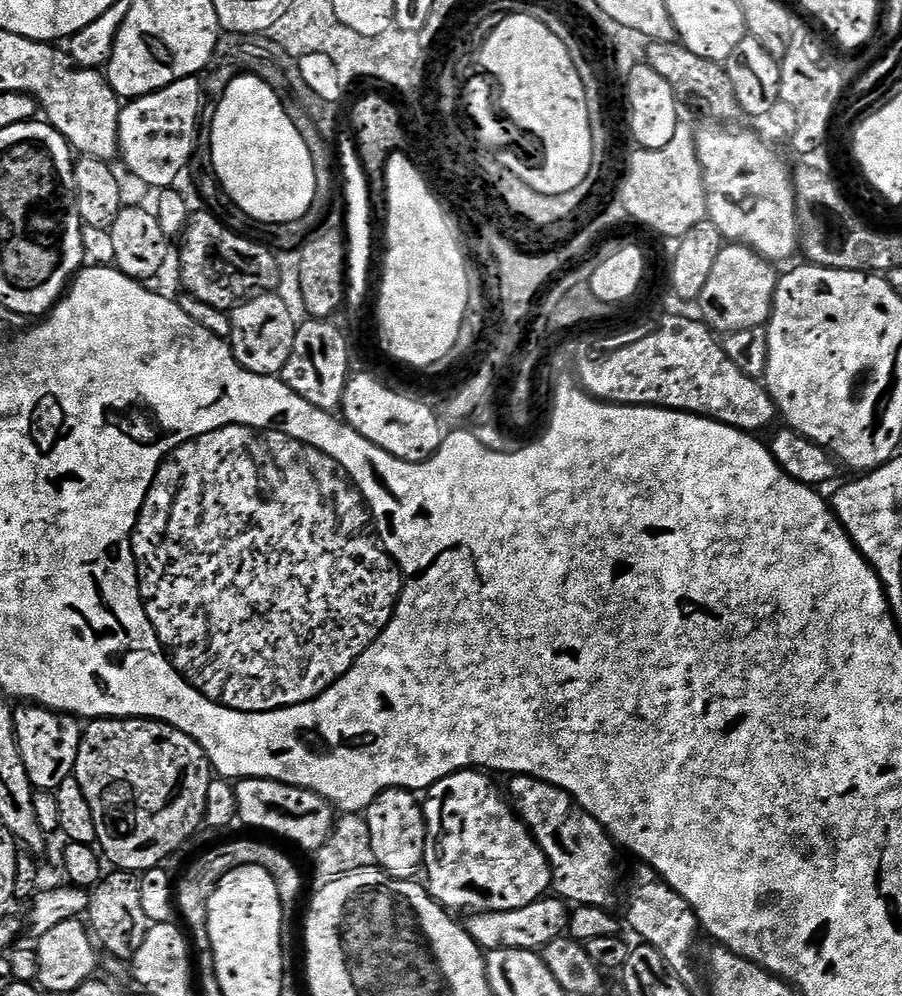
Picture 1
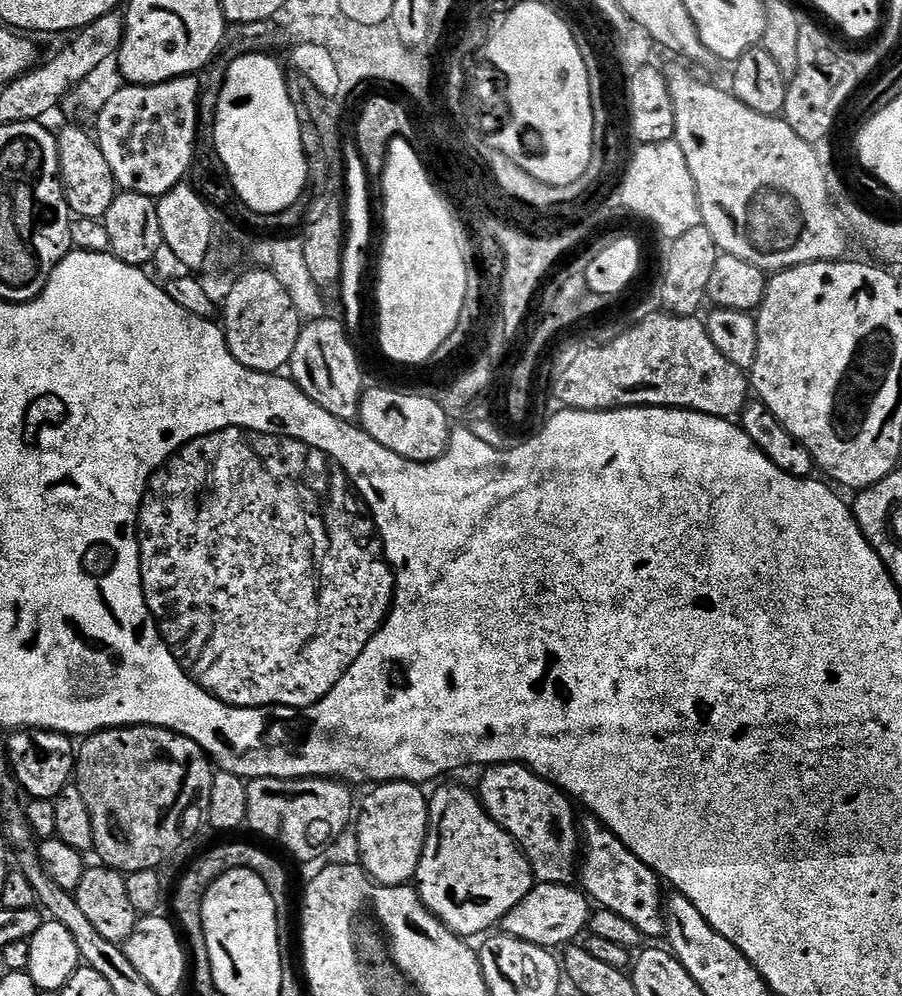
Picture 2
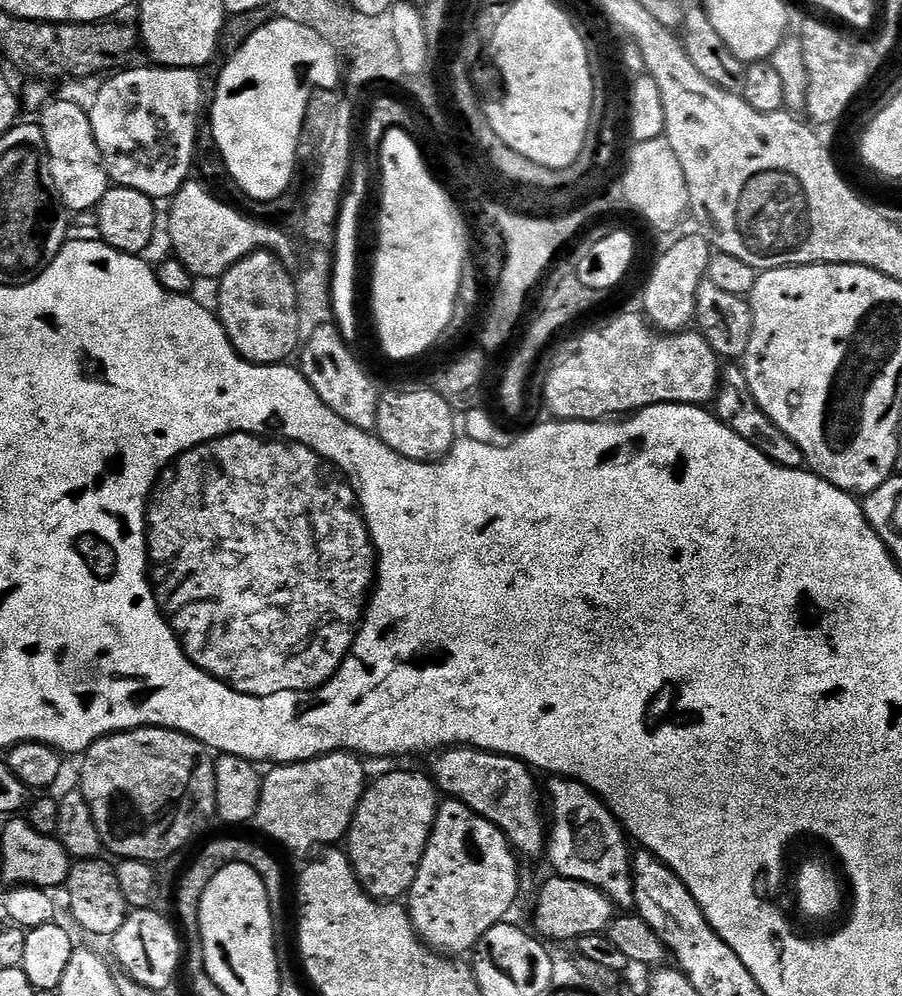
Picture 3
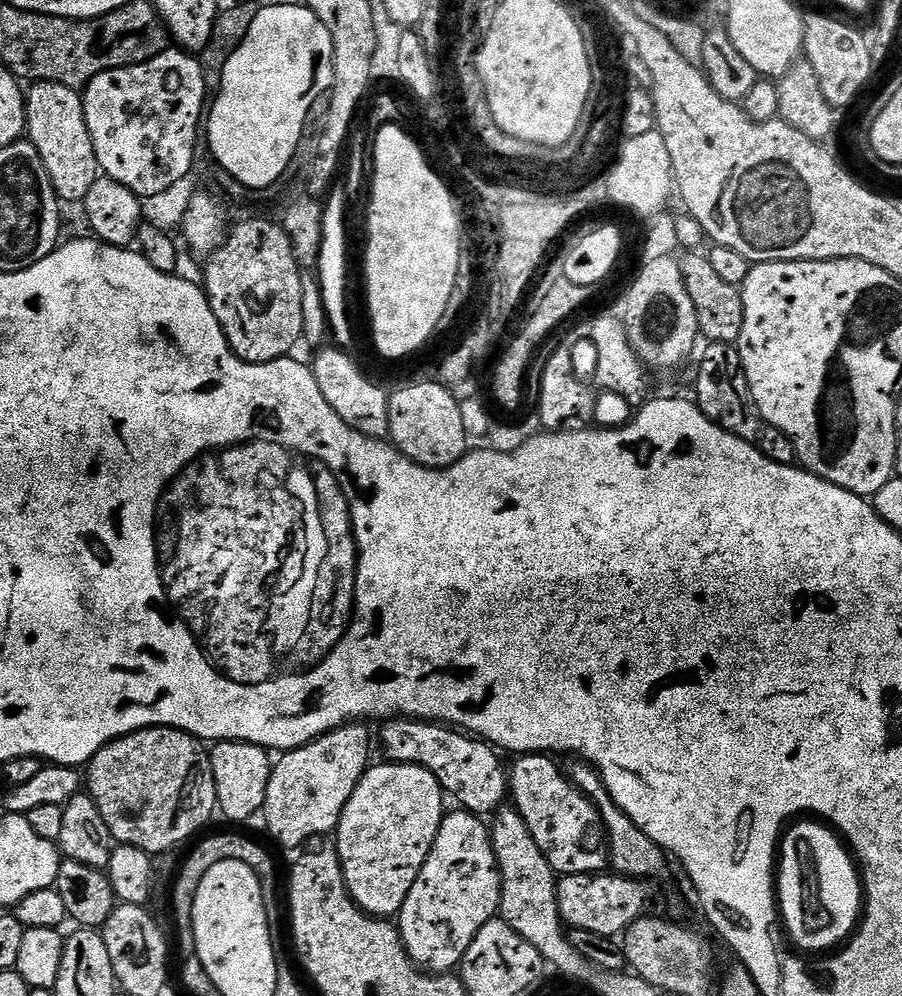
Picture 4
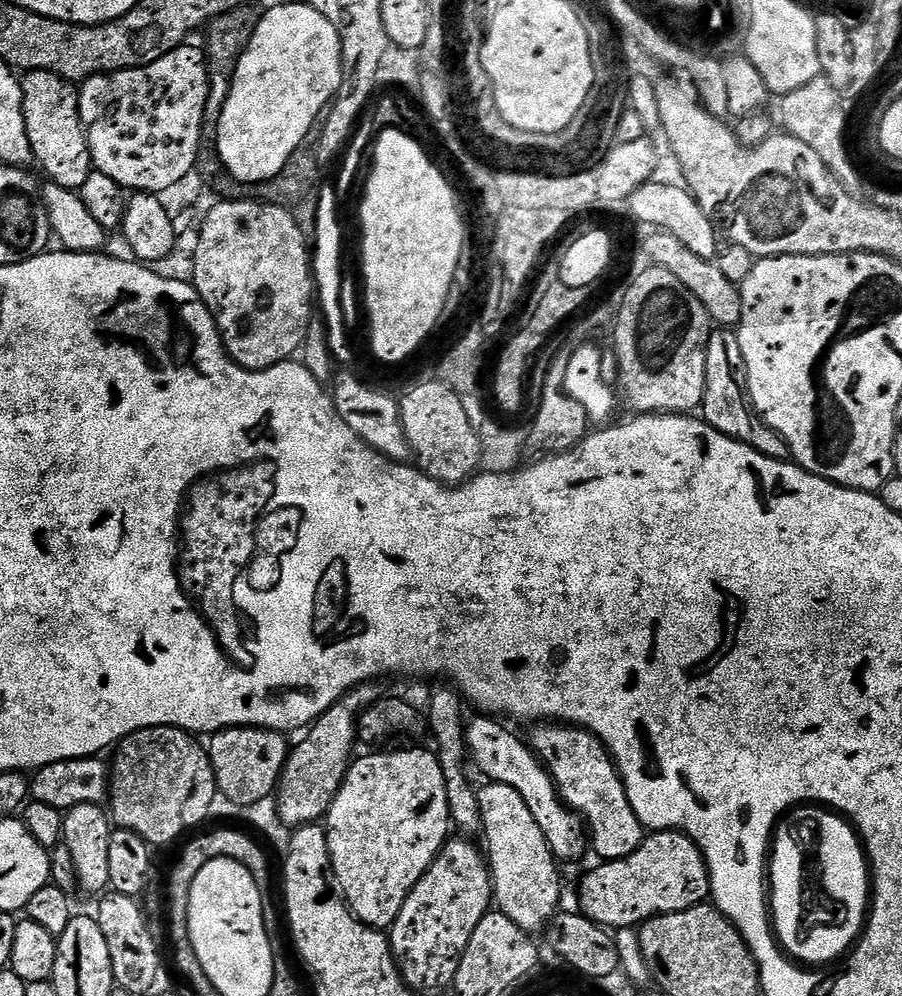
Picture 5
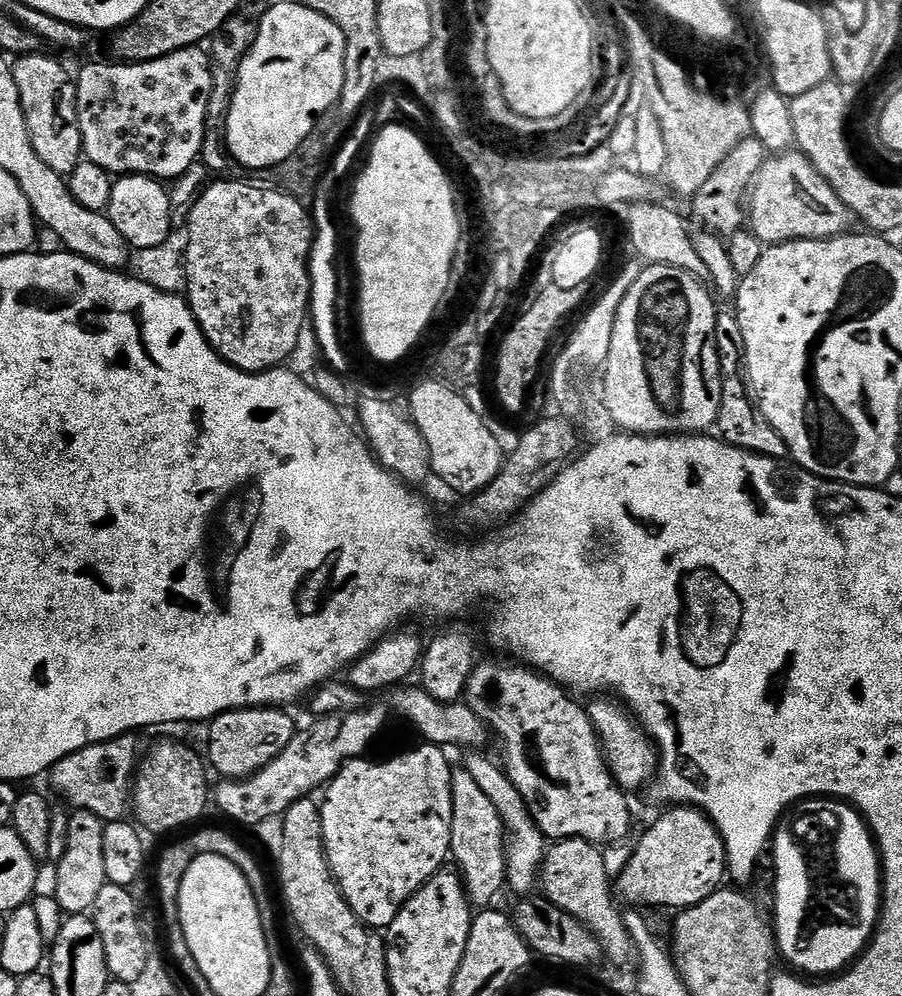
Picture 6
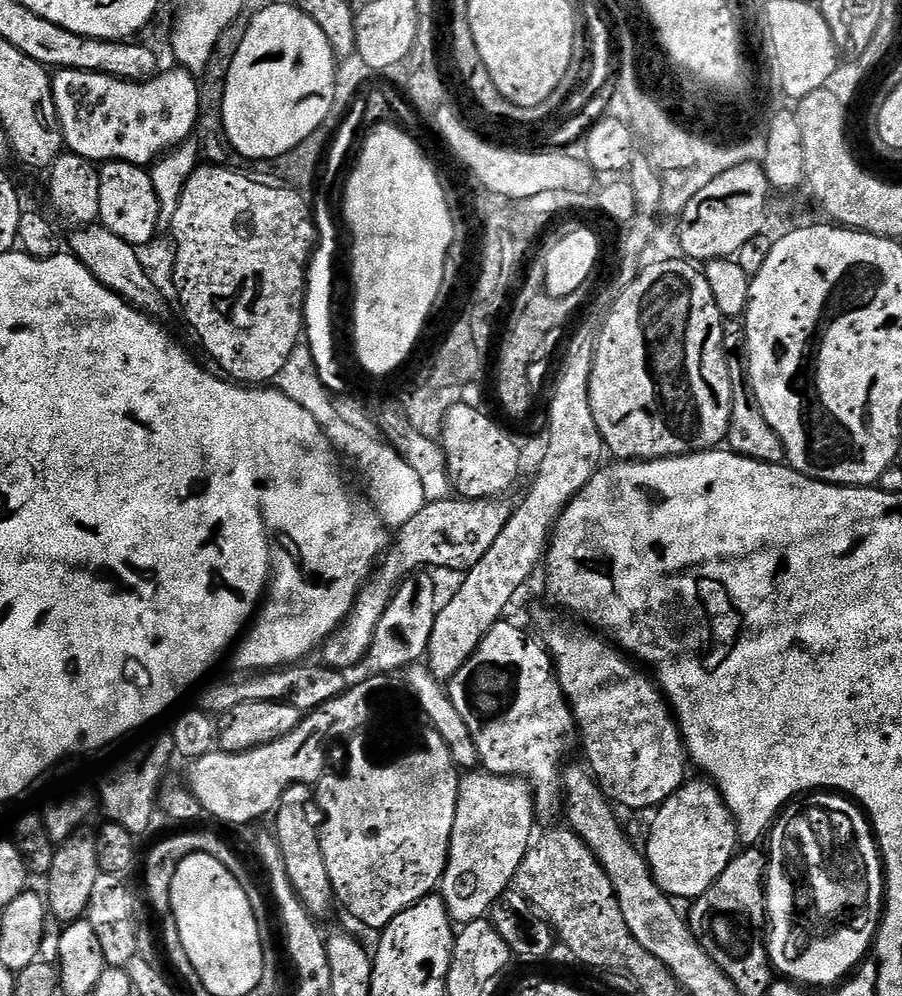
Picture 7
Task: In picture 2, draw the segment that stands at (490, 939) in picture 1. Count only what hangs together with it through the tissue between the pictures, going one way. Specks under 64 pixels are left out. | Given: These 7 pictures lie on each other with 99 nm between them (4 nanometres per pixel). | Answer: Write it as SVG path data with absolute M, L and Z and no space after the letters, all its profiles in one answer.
M536 884L530 894L526 894L526 898L522 898L522 902L518 902L518 906L514 906L514 910L504 916L503 935L530 942L539 948L563 949L585 935L590 915L588 904L589 897L572 884Z

